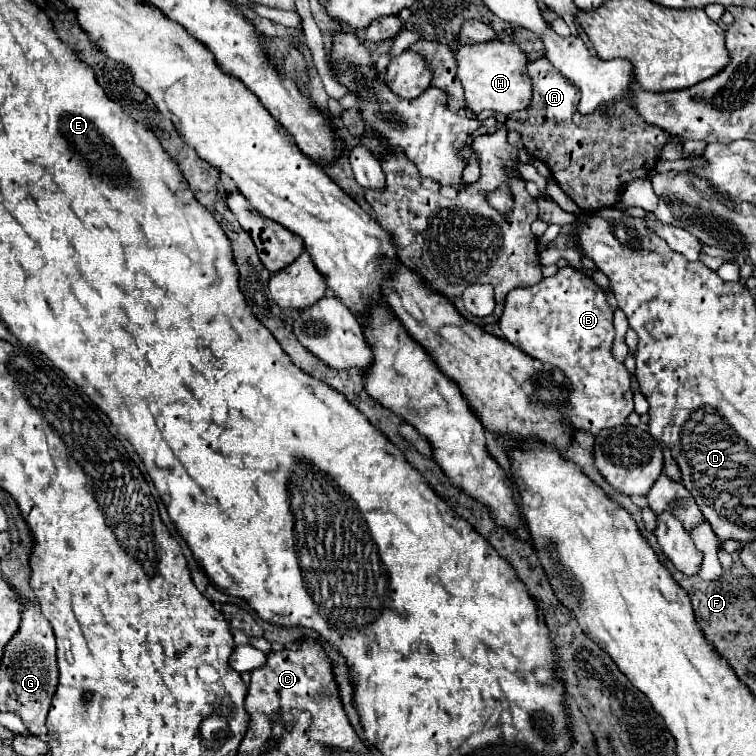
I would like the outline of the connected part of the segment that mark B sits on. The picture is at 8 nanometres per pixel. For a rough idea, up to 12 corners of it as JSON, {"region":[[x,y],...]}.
{"region":[[571,266],[511,290],[499,328],[561,368],[573,428],[633,412],[613,312]]}

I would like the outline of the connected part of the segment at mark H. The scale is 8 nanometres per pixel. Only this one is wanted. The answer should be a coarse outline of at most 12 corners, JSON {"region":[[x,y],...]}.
{"region":[[509,42],[455,54],[467,108],[531,104],[529,58]]}

